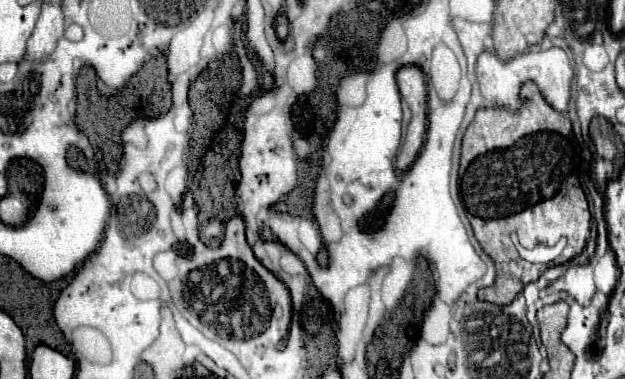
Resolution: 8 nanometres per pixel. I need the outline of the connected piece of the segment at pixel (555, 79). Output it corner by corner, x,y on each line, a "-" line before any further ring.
550,47
546,51
528,51
522,55
516,55
512,61
500,61
494,53
482,53
478,57
478,65
476,65
476,77
478,77
478,87
482,97
490,103
490,105
498,105
510,111
516,111
516,107
520,107
520,97
518,91
522,87
524,81
534,81
544,99
548,99
548,103
552,107
556,107
556,111
566,113
568,109
568,101
570,101
570,85
572,85
572,67
568,61
568,55
558,49
558,47

